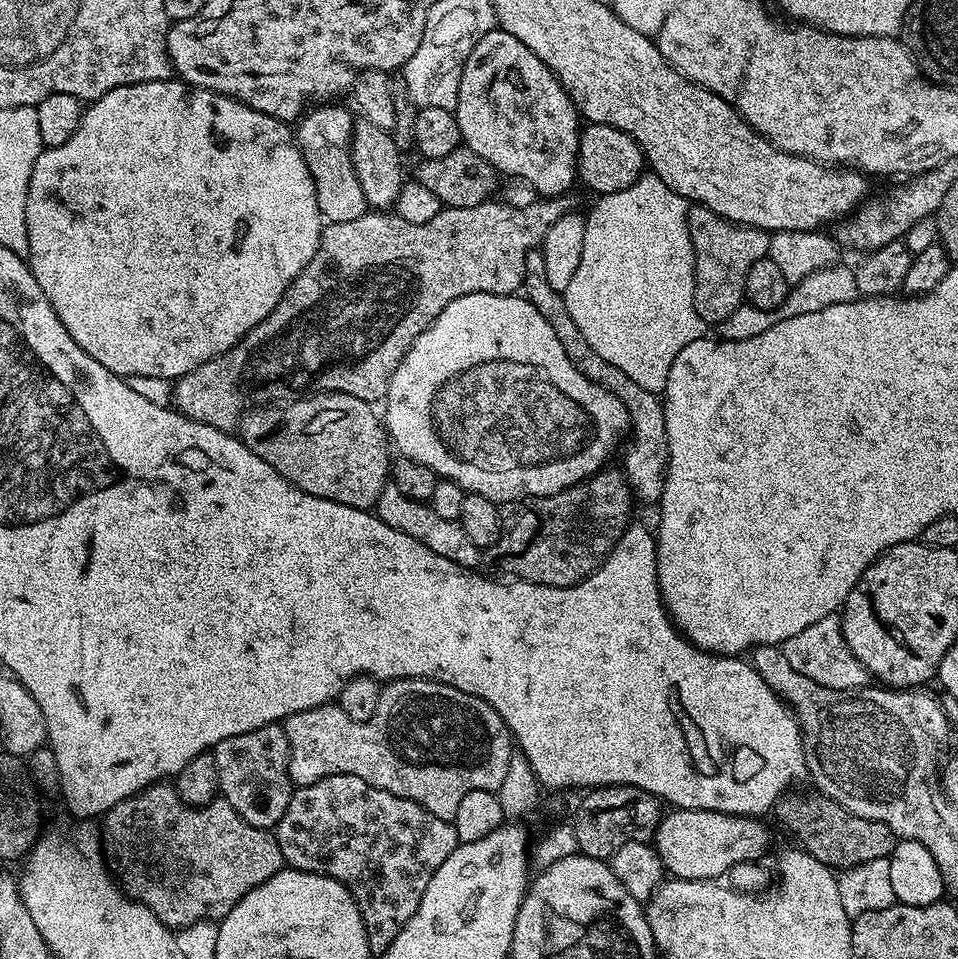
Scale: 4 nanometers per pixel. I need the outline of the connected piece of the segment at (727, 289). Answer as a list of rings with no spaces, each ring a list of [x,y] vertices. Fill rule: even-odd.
[[[692,206],[688,209],[688,229],[696,259],[694,310],[698,310],[698,314],[704,320],[705,325],[719,326],[723,320],[730,318],[730,314],[734,314],[734,310],[738,310],[740,304],[745,303],[746,274],[750,274],[750,266],[754,266],[754,262],[767,257],[770,235],[763,228],[746,228],[742,224],[732,224],[729,220],[724,220],[718,214],[711,212],[709,208],[699,206]]]

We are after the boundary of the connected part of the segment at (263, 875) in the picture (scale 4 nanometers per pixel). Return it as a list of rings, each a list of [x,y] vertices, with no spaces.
[[[172,782],[152,784],[149,788],[144,788],[138,794],[126,798],[122,802],[118,802],[118,806],[114,806],[111,810],[104,813],[102,817],[102,847],[104,850],[104,859],[108,865],[108,871],[112,873],[113,877],[118,878],[118,883],[124,895],[132,900],[137,900],[140,904],[145,904],[167,928],[173,930],[190,927],[192,924],[200,921],[219,922],[223,920],[224,916],[230,914],[232,907],[247,892],[254,890],[258,886],[262,886],[262,882],[266,882],[274,874],[278,874],[281,868],[285,867],[284,855],[280,849],[280,843],[276,841],[275,835],[269,829],[250,826],[250,822],[242,819],[234,810],[234,806],[230,806],[230,802],[226,802],[223,798],[211,800],[209,804],[201,808],[190,806],[176,793],[176,785]]]

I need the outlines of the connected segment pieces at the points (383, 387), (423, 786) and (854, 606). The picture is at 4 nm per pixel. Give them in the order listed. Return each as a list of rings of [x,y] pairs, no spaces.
[[[567,195],[532,198],[529,204],[520,205],[496,204],[497,201],[491,199],[485,204],[465,208],[444,206],[441,207],[438,214],[434,214],[434,218],[430,218],[430,222],[421,224],[406,222],[401,216],[389,214],[384,210],[366,211],[362,214],[362,218],[354,218],[354,222],[325,223],[320,234],[320,245],[314,258],[310,258],[310,262],[302,270],[302,274],[298,274],[298,278],[294,278],[294,282],[290,282],[290,286],[286,290],[286,294],[282,294],[278,306],[274,306],[274,310],[270,314],[266,314],[266,318],[262,318],[262,322],[258,322],[258,326],[254,326],[254,330],[247,332],[233,348],[226,350],[218,358],[198,366],[198,370],[190,370],[190,374],[175,381],[175,407],[181,414],[192,420],[202,422],[206,426],[214,426],[223,432],[232,432],[241,423],[241,417],[244,416],[246,410],[253,406],[295,402],[301,397],[311,397],[315,393],[341,392],[369,402],[383,401],[388,394],[390,378],[394,374],[398,362],[402,362],[406,350],[410,350],[414,338],[418,338],[418,334],[426,331],[434,322],[434,318],[438,318],[438,314],[442,314],[442,310],[446,310],[446,306],[450,306],[450,302],[454,302],[454,298],[462,298],[466,294],[478,294],[479,292],[511,296],[523,289],[526,258],[531,252],[539,249],[540,244],[546,238],[546,230],[550,230],[550,226],[554,226],[554,222],[558,222],[558,218],[562,218],[570,212],[568,199]]]
[[[393,680],[385,683],[380,689],[380,706],[376,709],[376,716],[366,722],[354,722],[350,718],[350,714],[346,714],[346,710],[340,708],[339,703],[333,702],[318,706],[314,710],[306,710],[289,716],[287,720],[283,721],[283,726],[286,730],[286,738],[290,742],[290,778],[293,785],[305,788],[327,776],[354,774],[354,778],[362,778],[362,782],[366,782],[370,786],[385,788],[387,792],[398,798],[410,798],[414,802],[418,802],[418,806],[430,810],[430,814],[434,814],[434,818],[450,821],[454,818],[454,814],[458,814],[458,806],[462,803],[462,798],[466,798],[466,794],[470,794],[470,790],[499,793],[502,782],[506,779],[506,770],[510,770],[510,762],[514,755],[514,737],[502,722],[498,710],[494,710],[494,706],[490,706],[490,702],[486,702],[474,694],[466,694],[466,690],[458,690],[454,686],[446,686],[442,682],[433,680]]]
[[[858,586],[850,590],[838,615],[842,636],[846,638],[846,646],[850,646],[854,658],[858,658],[862,666],[866,666],[873,681],[893,690],[916,690],[924,686],[931,676],[933,679],[937,675],[938,665],[935,662],[928,660],[928,656],[914,654],[914,650],[910,650],[910,646],[878,618],[867,587]]]

